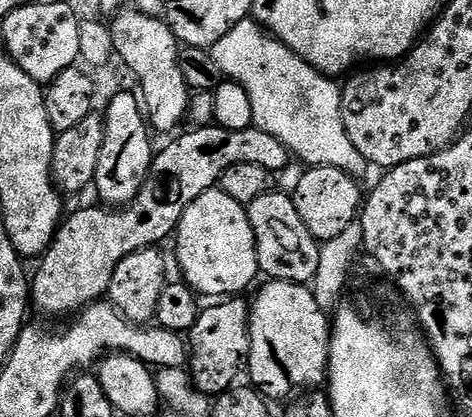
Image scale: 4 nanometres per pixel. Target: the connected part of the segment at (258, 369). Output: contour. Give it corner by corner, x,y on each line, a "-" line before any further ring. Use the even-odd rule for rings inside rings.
268,279
265,287
253,298
250,303
248,312
248,332
250,333
250,353
248,354
248,365
246,375
249,375
251,386
255,387
265,399
275,401
275,399
291,400
293,397
299,396
301,393
311,392
313,389
325,382
328,378
328,350
330,349
330,341
332,340
332,325
330,322
329,312
318,309
318,301
314,301
311,290
305,284
291,283
290,281
282,281
281,279

